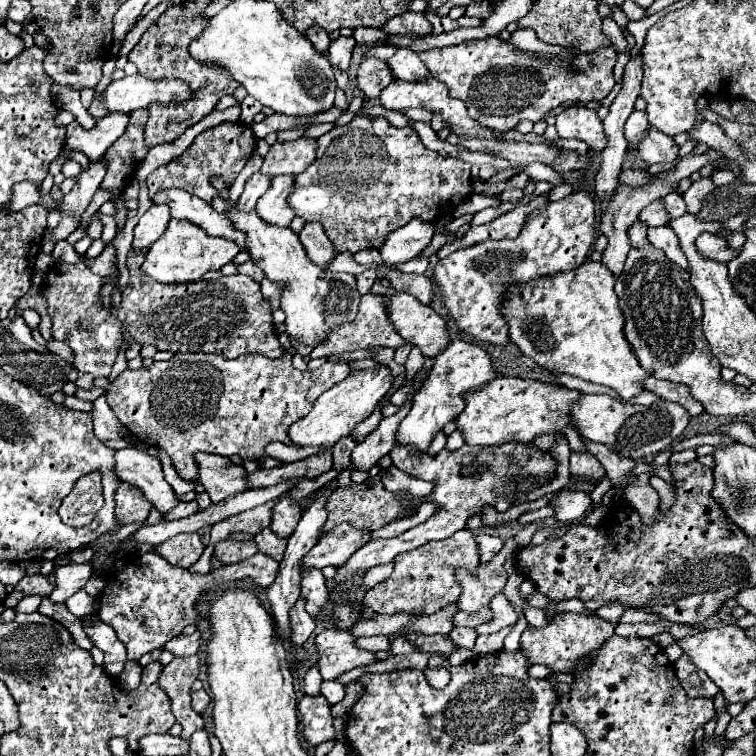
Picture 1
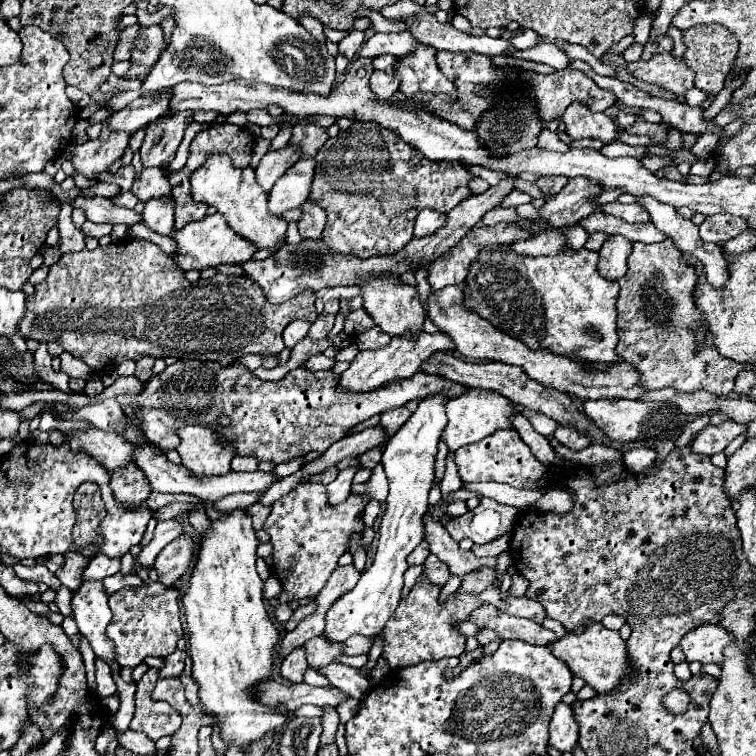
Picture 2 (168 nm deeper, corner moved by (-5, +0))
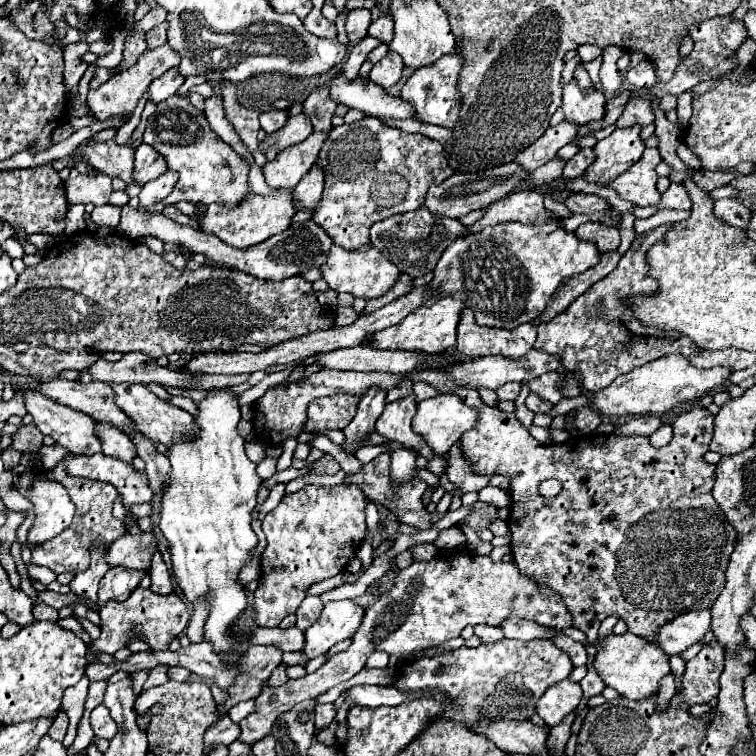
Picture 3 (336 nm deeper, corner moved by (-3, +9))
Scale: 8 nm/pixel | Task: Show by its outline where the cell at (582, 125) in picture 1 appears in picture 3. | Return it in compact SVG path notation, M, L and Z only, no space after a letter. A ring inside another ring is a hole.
M572 80L570 84L564 86L562 110L564 110L564 120L576 126L602 122L606 116L606 96L600 90L582 92L578 84Z

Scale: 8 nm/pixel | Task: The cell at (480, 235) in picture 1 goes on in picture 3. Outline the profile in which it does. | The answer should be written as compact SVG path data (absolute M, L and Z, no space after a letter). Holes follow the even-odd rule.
M640 126L616 128L610 136L600 140L594 150L594 162L584 170L584 180L594 184L608 184L612 178L618 178L642 158L644 142L640 140Z

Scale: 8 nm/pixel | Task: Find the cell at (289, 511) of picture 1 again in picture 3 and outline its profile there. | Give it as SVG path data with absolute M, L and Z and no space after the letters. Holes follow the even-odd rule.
M304 486L298 492L286 494L280 504L266 514L262 530L268 546L262 554L262 578L254 592L256 624L276 628L282 618L294 612L306 596L310 584L336 576L354 556L354 538L358 544L366 532L366 498L360 486ZM282 612L282 618L278 618Z

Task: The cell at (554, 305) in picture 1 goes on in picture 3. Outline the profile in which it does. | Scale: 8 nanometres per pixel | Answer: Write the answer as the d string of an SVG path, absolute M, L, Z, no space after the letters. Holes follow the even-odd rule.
M502 222L488 226L480 232L472 232L458 238L446 248L444 256L434 268L434 278L426 286L414 288L412 292L396 298L384 308L360 316L350 326L334 326L332 330L316 330L304 338L282 342L270 350L260 352L260 360L266 360L266 368L278 364L290 364L304 360L316 352L330 352L344 346L360 346L366 336L394 326L404 316L420 306L428 306L440 298L456 298L464 302L476 314L476 324L494 328L516 328L526 322L534 322L548 306L562 282L574 274L586 272L600 262L600 254L594 242L578 240L574 234L560 228L558 222L544 226L526 226L520 222Z

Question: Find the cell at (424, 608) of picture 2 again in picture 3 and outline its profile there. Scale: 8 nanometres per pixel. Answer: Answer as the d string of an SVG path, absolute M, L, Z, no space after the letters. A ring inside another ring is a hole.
M446 550L430 562L412 562L408 568L396 572L394 586L388 594L376 598L374 588L368 588L362 596L356 598L356 602L364 606L366 612L362 626L352 636L350 648L332 656L316 672L306 674L300 680L288 680L278 688L264 684L264 690L256 698L256 712L238 724L238 742L252 746L260 738L266 738L282 712L288 712L298 702L316 698L332 686L344 684L366 666L366 660L372 652L384 650L398 658L422 654L460 636L466 626L498 626L504 618L510 616L526 618L554 630L572 626L572 616L568 614L560 596L552 594L552 590L538 588L530 578L516 570L516 564L496 564L490 560L490 556L458 550Z

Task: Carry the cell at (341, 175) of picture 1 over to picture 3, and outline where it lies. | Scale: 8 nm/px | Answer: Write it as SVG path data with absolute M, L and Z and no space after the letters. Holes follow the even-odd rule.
M362 118L332 128L316 164L324 170L326 182L312 220L348 250L370 244L368 230L372 222L402 214L404 210L418 210L424 204L428 188L454 174L440 142L422 134L406 134L376 118Z

